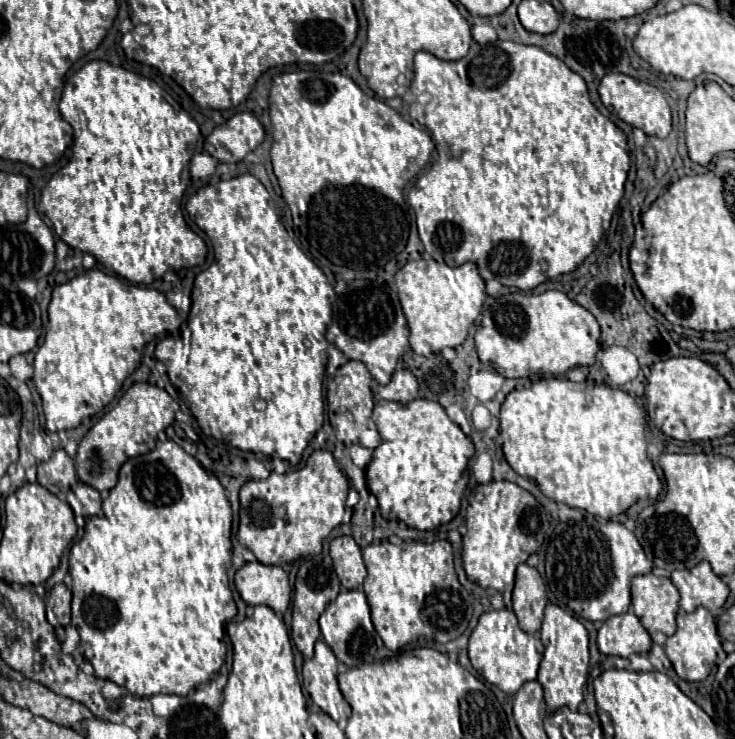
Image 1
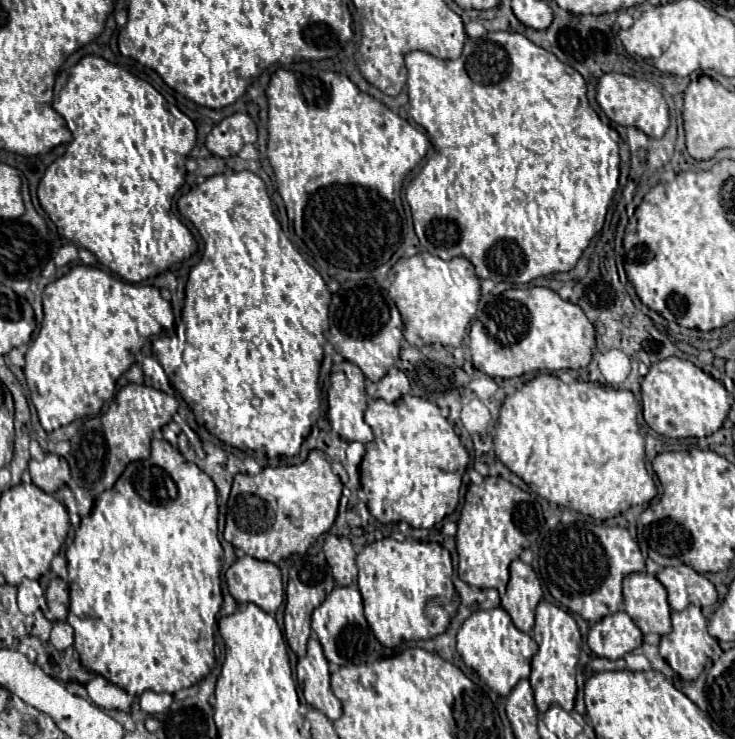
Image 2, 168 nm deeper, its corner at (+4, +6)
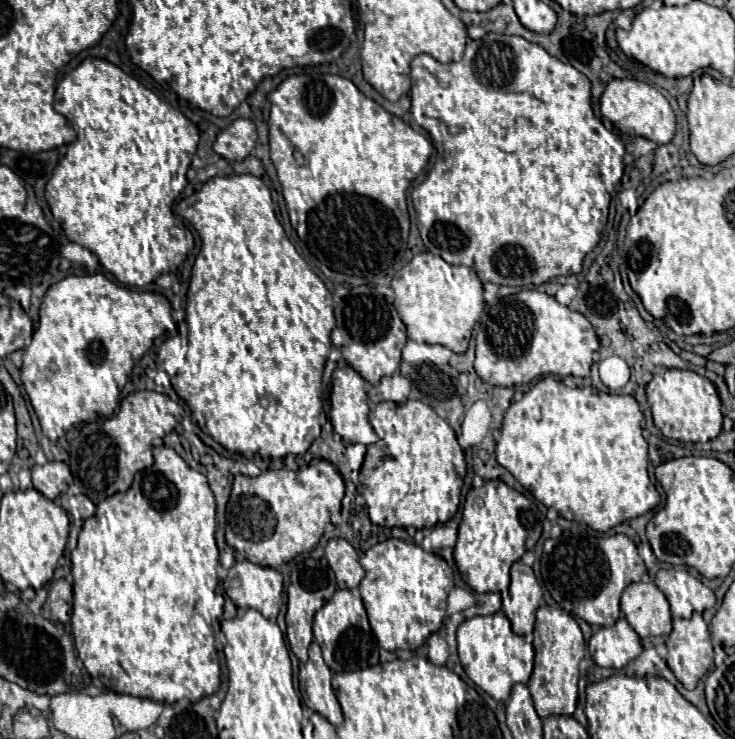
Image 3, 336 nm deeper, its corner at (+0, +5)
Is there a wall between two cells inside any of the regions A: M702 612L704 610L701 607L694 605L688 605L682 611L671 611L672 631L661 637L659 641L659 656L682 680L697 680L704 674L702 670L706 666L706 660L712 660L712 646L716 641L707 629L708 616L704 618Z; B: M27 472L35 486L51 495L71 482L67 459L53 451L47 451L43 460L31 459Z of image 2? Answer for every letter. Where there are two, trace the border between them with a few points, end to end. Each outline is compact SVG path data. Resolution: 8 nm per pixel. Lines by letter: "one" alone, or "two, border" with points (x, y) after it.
A: one
B: one

